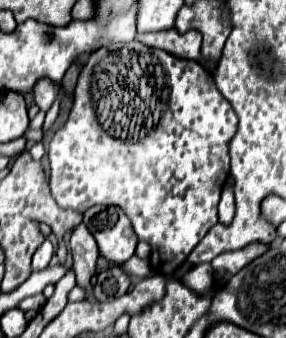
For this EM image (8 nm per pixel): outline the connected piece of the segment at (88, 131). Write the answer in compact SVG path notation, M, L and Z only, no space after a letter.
M130 41L130 43L110 43L102 49L98 49L98 53L92 53L82 69L82 77L78 79L78 89L74 95L74 107L70 111L70 117L66 121L66 125L62 129L56 131L56 135L50 141L50 191L52 197L56 199L56 203L62 209L74 209L84 213L86 209L94 207L94 205L116 205L122 211L126 211L126 215L132 221L134 233L138 235L138 239L148 241L152 247L150 253L150 267L154 273L160 275L170 275L174 273L190 255L190 251L200 243L200 239L218 223L218 201L220 201L220 191L228 179L230 173L230 157L228 157L228 145L230 139L236 135L238 131L238 117L234 113L234 109L230 109L230 103L222 97L222 93L218 91L212 73L208 69L204 69L200 63L194 61L186 61L186 59L178 59L170 53L164 53L160 49L148 49L146 45L138 43L138 41Z

